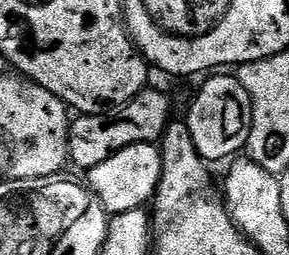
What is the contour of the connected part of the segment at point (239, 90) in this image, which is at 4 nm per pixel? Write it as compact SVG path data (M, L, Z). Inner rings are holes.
M214 73L198 91L198 96L190 103L190 112L184 116L186 128L192 133L192 141L203 159L226 159L237 156L238 151L247 146L252 129L252 101L248 89L233 74Z

